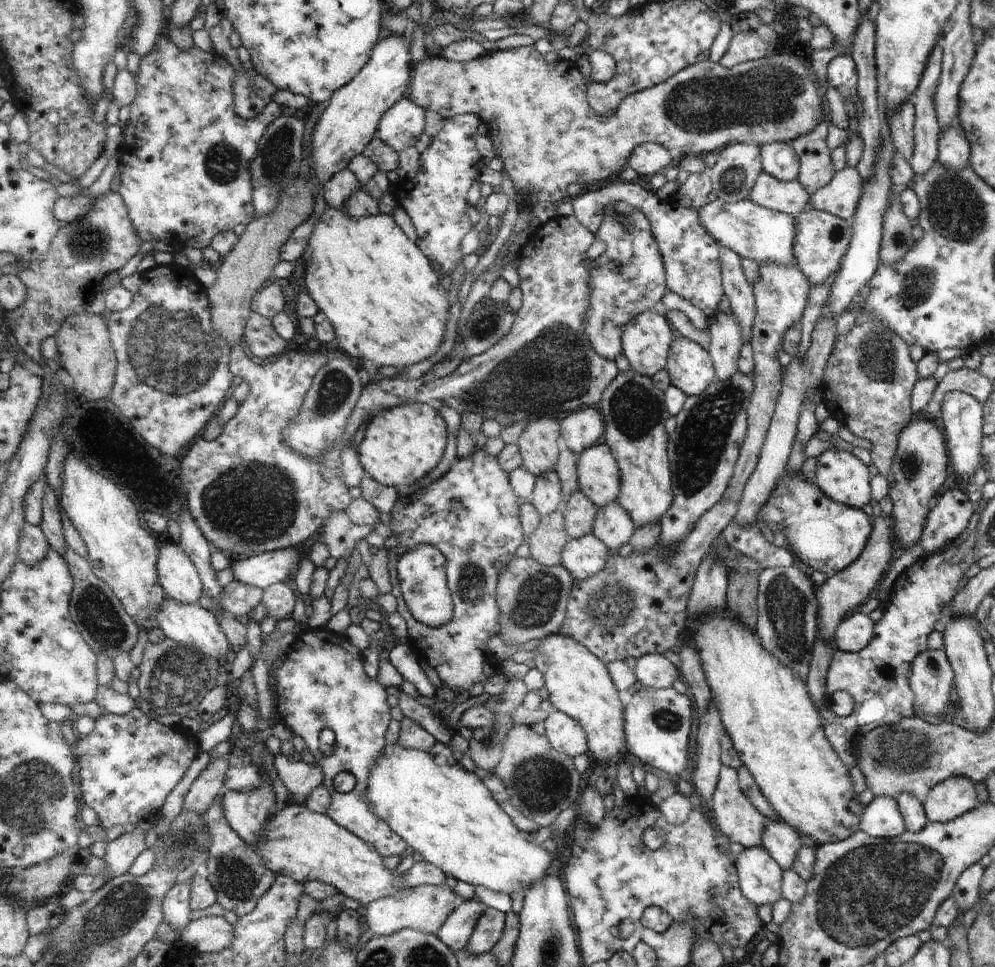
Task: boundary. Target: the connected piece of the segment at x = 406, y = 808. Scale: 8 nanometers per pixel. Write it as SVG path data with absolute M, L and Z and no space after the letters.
M398 741L387 744L386 750L371 770L367 802L371 810L390 824L425 861L438 866L448 876L474 887L481 886L507 895L519 892L525 894L535 882L549 874L553 854L527 840L527 833L519 830L511 815L495 800L484 780L463 768L446 746L438 745L435 751L425 752L407 748Z

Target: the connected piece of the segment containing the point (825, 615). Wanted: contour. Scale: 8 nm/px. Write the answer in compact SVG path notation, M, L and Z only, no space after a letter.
M870 516L871 531L867 542L863 545L859 556L849 563L843 570L836 572L833 576L816 586L815 600L817 600L817 628L816 634L821 634L827 642L833 641L833 632L845 612L853 610L859 604L864 604L865 598L869 592L877 587L877 582L881 581L890 566L891 552L893 552L891 543L891 522L888 518L881 516Z

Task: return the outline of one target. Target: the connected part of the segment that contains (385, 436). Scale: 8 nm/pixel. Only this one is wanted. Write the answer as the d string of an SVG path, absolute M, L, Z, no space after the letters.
M411 402L387 408L369 420L359 444L359 460L373 480L404 488L418 483L443 460L449 435L443 414L429 404Z

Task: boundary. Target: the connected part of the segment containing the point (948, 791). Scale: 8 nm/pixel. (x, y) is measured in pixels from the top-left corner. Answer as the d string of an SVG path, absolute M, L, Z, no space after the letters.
M951 776L938 782L927 792L922 807L925 816L933 823L946 823L978 803L974 782L963 776Z

